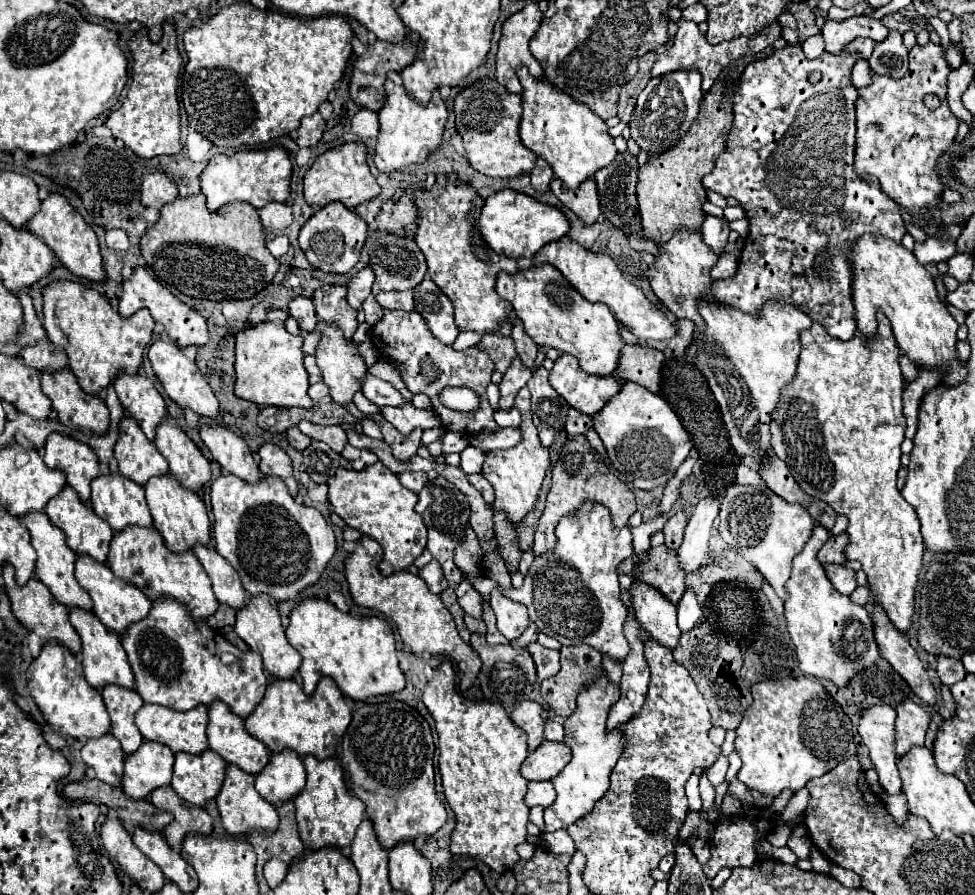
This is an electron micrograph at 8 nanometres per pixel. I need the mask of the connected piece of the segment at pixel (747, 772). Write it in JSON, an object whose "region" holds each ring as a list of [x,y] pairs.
{"region":[[[765,679],[755,683],[751,693],[753,703],[743,713],[735,739],[735,749],[743,761],[737,777],[749,789],[771,797],[783,789],[797,791],[809,779],[825,775],[857,753],[851,719],[817,679]]]}

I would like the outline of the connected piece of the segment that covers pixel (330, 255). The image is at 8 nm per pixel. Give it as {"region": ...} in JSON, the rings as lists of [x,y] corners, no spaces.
{"region":[[[333,201],[321,207],[301,229],[299,245],[307,261],[325,273],[347,273],[357,261],[361,247],[367,239],[367,223],[353,211],[343,207],[343,203]]]}

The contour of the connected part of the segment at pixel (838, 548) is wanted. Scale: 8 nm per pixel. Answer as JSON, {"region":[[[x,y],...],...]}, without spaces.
{"region":[[[841,533],[841,535],[831,535],[827,539],[827,543],[819,549],[817,553],[817,559],[827,565],[827,563],[845,563],[847,557],[845,557],[845,545],[847,545],[847,535]]]}

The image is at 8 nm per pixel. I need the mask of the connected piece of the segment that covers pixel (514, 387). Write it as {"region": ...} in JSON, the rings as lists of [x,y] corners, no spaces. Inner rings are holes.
{"region":[[[515,357],[513,363],[511,363],[511,367],[505,371],[503,381],[499,383],[499,393],[501,393],[501,397],[499,397],[499,407],[501,407],[501,409],[509,411],[509,409],[513,407],[513,399],[515,399],[517,391],[519,391],[521,387],[525,387],[525,383],[531,379],[531,375],[533,375],[531,369],[527,369],[527,367],[519,361],[519,357]]]}

